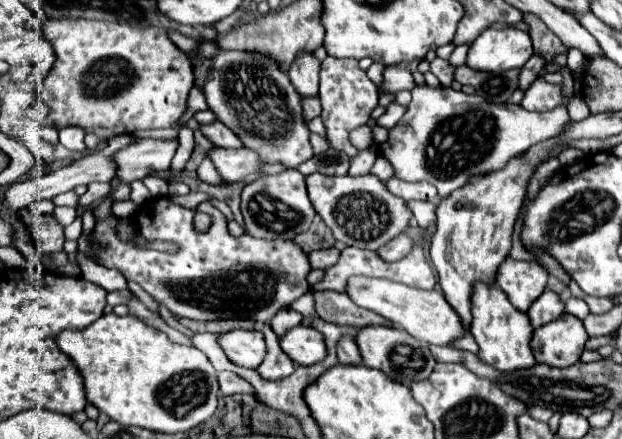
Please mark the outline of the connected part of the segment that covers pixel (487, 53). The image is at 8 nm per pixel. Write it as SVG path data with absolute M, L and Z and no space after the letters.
M513 26L489 28L471 46L465 64L479 72L521 68L533 54L529 34Z

